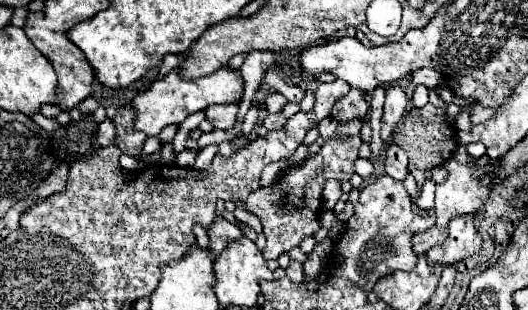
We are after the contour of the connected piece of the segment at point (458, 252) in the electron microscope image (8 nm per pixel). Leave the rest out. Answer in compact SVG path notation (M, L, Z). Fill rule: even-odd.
M475 215L453 217L449 221L449 237L445 243L435 245L427 251L427 259L431 265L435 263L459 263L465 257L477 253L481 249L481 235L475 229Z

